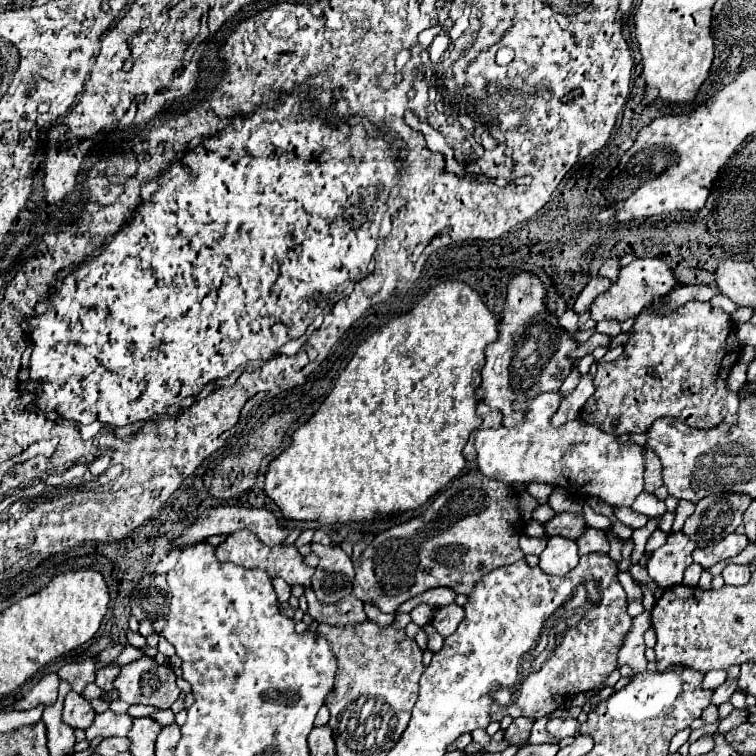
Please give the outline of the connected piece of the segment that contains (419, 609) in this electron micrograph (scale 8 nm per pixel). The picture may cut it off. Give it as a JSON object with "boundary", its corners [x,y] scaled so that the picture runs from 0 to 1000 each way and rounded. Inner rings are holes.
{"boundary":[[[553,799],[553,802],[542,810],[542,815],[545,815],[545,823],[548,823],[550,828],[561,828],[561,825],[566,825],[566,823],[571,820],[571,802],[566,802],[566,799]]]}

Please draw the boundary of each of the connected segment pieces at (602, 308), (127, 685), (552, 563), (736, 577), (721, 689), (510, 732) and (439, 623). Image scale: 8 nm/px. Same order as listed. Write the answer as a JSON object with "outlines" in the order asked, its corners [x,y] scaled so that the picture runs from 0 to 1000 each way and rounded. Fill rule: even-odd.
{"outlines":[[[[841,341],[836,349],[823,354],[817,370],[807,378],[807,384],[786,397],[786,402],[780,407],[783,423],[794,426],[794,423],[815,421],[815,423],[825,426],[828,421],[839,421],[852,410],[852,405],[862,402],[873,392],[881,392],[894,376],[897,376],[897,370],[892,365],[892,357],[886,354],[886,349],[878,341]]],[[[185,870],[161,881],[156,899],[151,899],[151,910],[156,910],[159,926],[169,931],[212,929],[204,931],[212,939],[225,937],[238,921],[230,886],[206,878],[201,870]]],[[[746,709],[725,712],[725,722],[714,733],[714,751],[733,762],[749,762],[765,746],[765,722]]],[[[963,746],[958,754],[955,754],[955,765],[960,772],[968,772],[968,775],[979,775],[979,772],[987,772],[992,767],[992,749],[989,746]]],[[[962,898],[959,903],[951,907],[943,918],[942,931],[951,934],[955,930],[963,927],[967,919],[975,914],[975,899],[972,898]]],[[[683,950],[675,958],[675,963],[669,966],[669,976],[675,979],[675,984],[690,984],[701,971],[704,958],[706,958],[706,952],[701,952],[701,950]]],[[[593,799],[593,802],[582,804],[582,810],[574,815],[571,825],[574,825],[577,836],[590,844],[590,841],[601,839],[601,833],[606,831],[611,817],[614,817],[614,804],[606,799]]]]}

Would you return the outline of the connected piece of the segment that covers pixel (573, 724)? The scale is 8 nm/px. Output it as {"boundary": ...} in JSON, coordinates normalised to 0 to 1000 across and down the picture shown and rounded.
{"boundary":[[[730,950],[722,963],[725,963],[728,974],[741,981],[741,979],[759,974],[765,968],[765,955],[757,950]]]}

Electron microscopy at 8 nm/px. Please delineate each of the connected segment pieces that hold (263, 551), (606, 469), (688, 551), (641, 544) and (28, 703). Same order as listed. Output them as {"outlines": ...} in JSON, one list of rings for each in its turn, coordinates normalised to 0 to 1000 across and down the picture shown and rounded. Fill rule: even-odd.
{"outlines":[[[[312,704],[312,706],[304,706],[299,712],[299,717],[294,717],[288,725],[286,725],[286,738],[291,743],[310,743],[310,746],[317,746],[323,751],[344,751],[344,754],[352,754],[357,765],[376,765],[384,775],[389,772],[397,772],[397,775],[410,775],[410,765],[415,759],[415,751],[405,749],[399,743],[399,735],[394,730],[392,722],[352,722],[341,714],[341,709],[336,709],[333,704]]],[[[725,519],[712,526],[685,534],[693,540],[696,558],[680,566],[648,566],[632,569],[630,598],[632,622],[667,640],[677,638],[722,638],[735,646],[754,648],[757,656],[791,656],[807,669],[836,669],[841,656],[849,651],[849,624],[852,624],[852,595],[839,585],[820,587],[815,577],[802,574],[780,561],[759,556],[746,566],[733,566],[728,561],[730,548],[741,537],[741,521]]],[[[902,704],[886,706],[884,717],[870,725],[857,741],[857,759],[873,778],[889,778],[902,770],[905,754],[915,746],[915,728],[921,720]]],[[[860,685],[852,698],[839,701],[839,706],[836,706],[839,728],[836,728],[836,735],[833,735],[833,746],[841,746],[841,743],[849,738],[849,733],[852,733],[852,728],[854,728],[854,714],[860,712],[860,706],[862,706],[868,698],[870,698],[870,685]]],[[[61,892],[29,926],[19,929],[8,939],[34,939],[50,931],[71,931],[77,923],[77,905],[79,905],[77,892]]]]}

